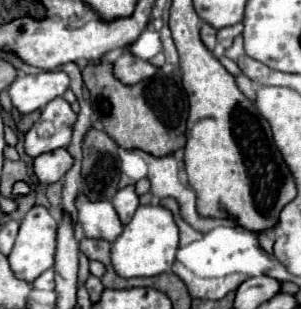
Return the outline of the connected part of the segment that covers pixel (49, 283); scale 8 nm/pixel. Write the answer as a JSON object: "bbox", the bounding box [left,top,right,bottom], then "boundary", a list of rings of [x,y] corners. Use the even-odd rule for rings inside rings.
{"bbox":[33,269,55,291],"boundary":[[[47,269],[43,275],[39,275],[39,277],[33,281],[33,287],[35,287],[35,289],[47,289],[47,291],[53,291],[53,289],[55,289],[53,275],[55,275],[55,271],[53,271],[53,269]]]}

